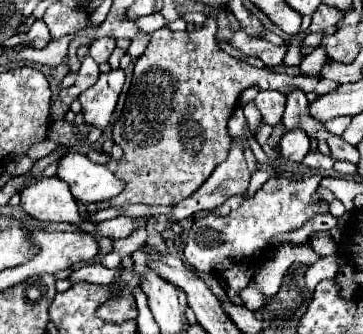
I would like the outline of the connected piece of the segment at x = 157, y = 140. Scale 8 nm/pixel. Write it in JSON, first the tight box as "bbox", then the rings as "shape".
{"bbox":[95,18,339,212],"shape":[[[207,18],[201,30],[195,32],[171,32],[161,28],[151,34],[147,50],[135,62],[133,84],[121,118],[113,126],[113,142],[125,152],[115,174],[125,182],[125,188],[123,194],[113,200],[101,202],[95,212],[127,204],[173,206],[191,196],[211,176],[215,166],[227,158],[231,148],[227,120],[245,88],[259,86],[261,90],[283,90],[283,94],[301,88],[303,92],[315,90],[315,94],[327,94],[339,86],[325,78],[291,78],[273,74],[267,68],[253,68],[219,50],[215,32],[217,20]]]}

